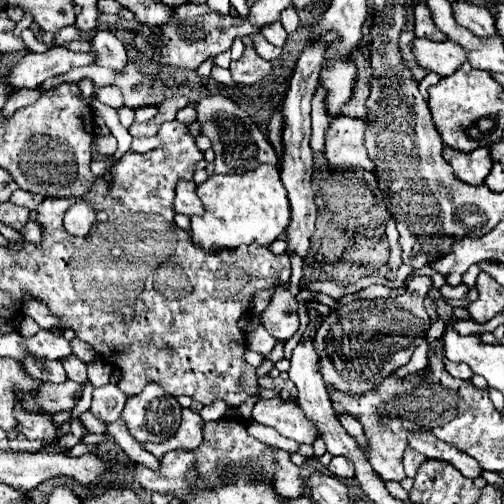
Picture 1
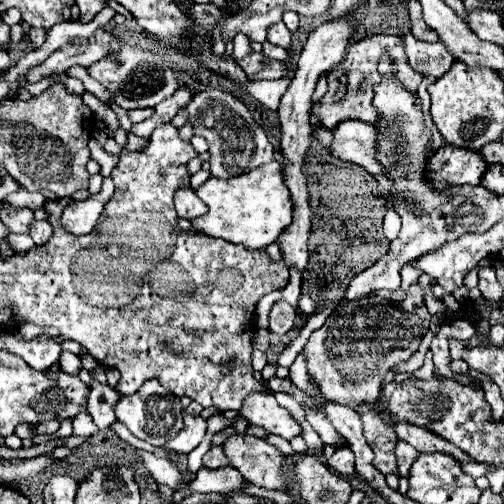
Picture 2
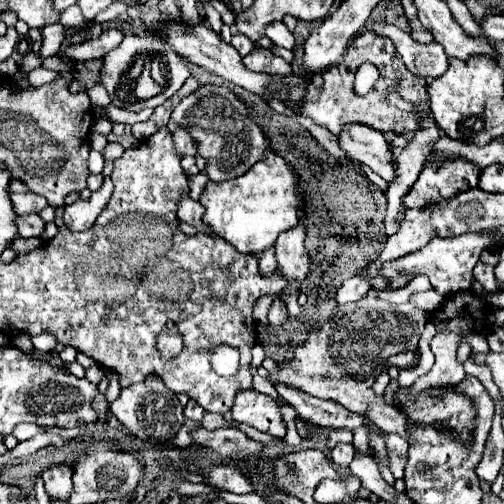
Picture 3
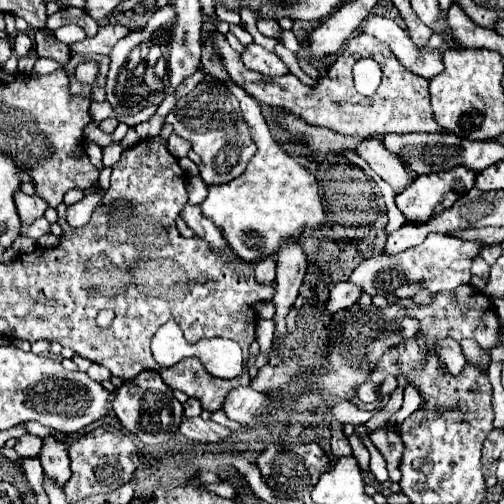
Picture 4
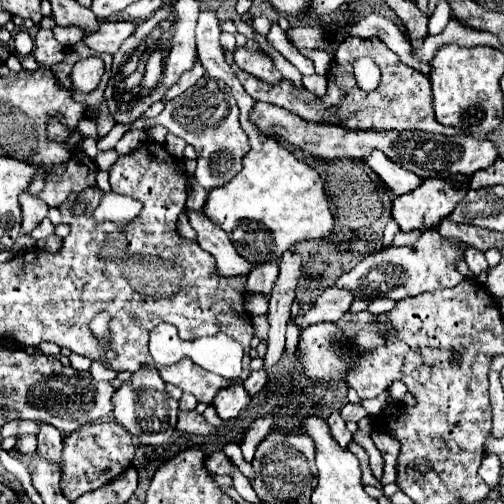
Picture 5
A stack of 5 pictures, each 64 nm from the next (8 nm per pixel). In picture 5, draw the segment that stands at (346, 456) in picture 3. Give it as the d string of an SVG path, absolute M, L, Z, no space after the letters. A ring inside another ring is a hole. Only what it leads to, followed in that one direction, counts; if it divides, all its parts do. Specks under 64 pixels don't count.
M338 410L332 412L326 422L328 422L330 432L332 432L332 438L338 442L338 446L340 446L340 448L346 448L346 446L350 444L350 440L352 440L352 434L348 432L346 422L340 418L340 412L338 412Z

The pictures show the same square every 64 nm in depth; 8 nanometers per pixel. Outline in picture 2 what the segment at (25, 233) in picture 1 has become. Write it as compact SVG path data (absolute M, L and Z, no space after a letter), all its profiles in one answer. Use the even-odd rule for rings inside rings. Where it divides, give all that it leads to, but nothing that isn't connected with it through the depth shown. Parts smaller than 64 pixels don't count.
M34 220L30 226L30 236L32 236L35 245L43 245L52 236L52 228L46 220Z

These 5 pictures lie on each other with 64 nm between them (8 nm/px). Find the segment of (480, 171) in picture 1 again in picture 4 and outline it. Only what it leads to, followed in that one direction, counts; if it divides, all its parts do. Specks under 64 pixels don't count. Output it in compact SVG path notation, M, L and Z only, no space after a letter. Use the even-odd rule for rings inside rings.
M452 168L446 172L432 172L420 174L402 194L396 196L396 206L408 220L426 220L432 212L440 212L440 208L450 208L464 192L474 188L476 172L468 168Z

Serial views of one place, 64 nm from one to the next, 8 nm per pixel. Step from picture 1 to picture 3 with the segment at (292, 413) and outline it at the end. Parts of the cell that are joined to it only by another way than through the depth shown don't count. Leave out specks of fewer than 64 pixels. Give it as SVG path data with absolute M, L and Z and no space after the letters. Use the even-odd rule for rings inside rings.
M246 390L236 396L236 404L232 406L232 418L278 438L284 438L288 432L276 400L256 390Z

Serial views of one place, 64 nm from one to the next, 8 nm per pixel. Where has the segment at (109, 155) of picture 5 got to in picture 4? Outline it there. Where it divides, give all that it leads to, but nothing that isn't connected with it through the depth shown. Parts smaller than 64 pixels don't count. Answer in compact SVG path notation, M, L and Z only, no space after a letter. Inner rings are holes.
M110 144L110 146L102 148L102 154L104 154L102 162L104 162L104 166L112 166L112 164L116 164L116 162L120 160L122 150L124 150L124 148L122 148L120 144Z

